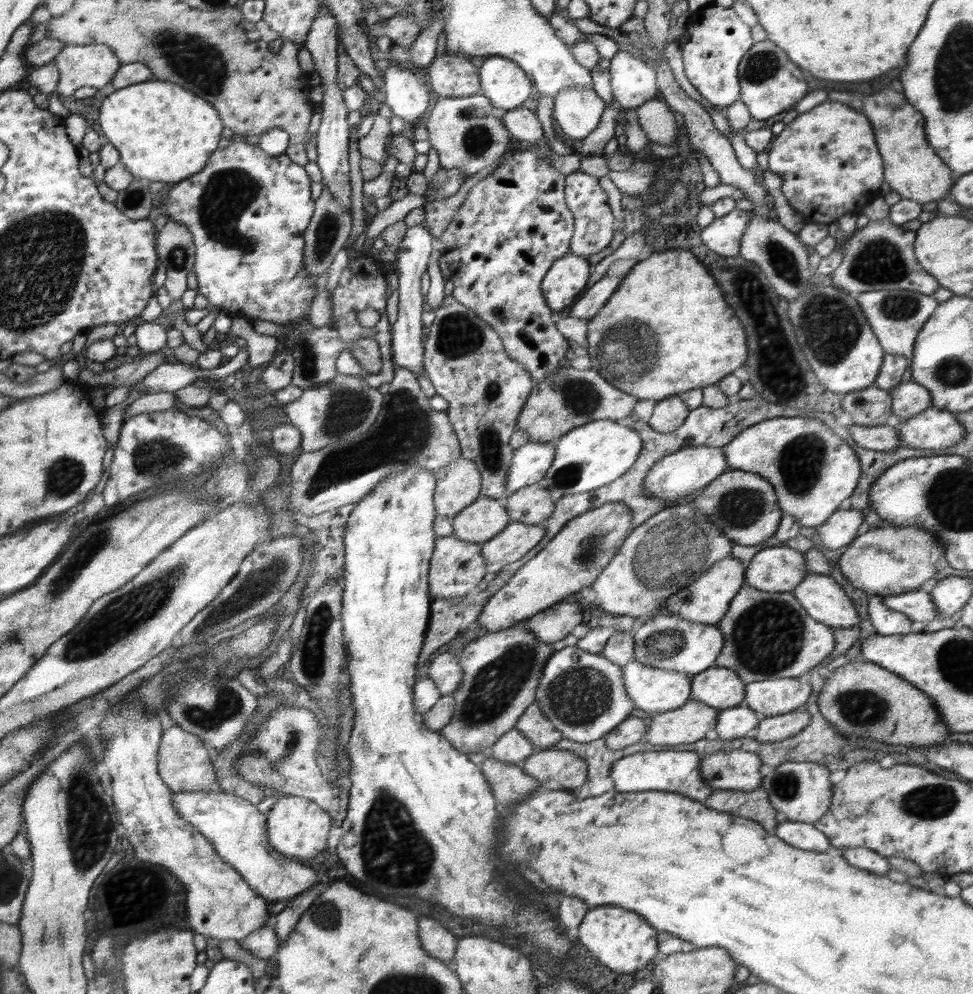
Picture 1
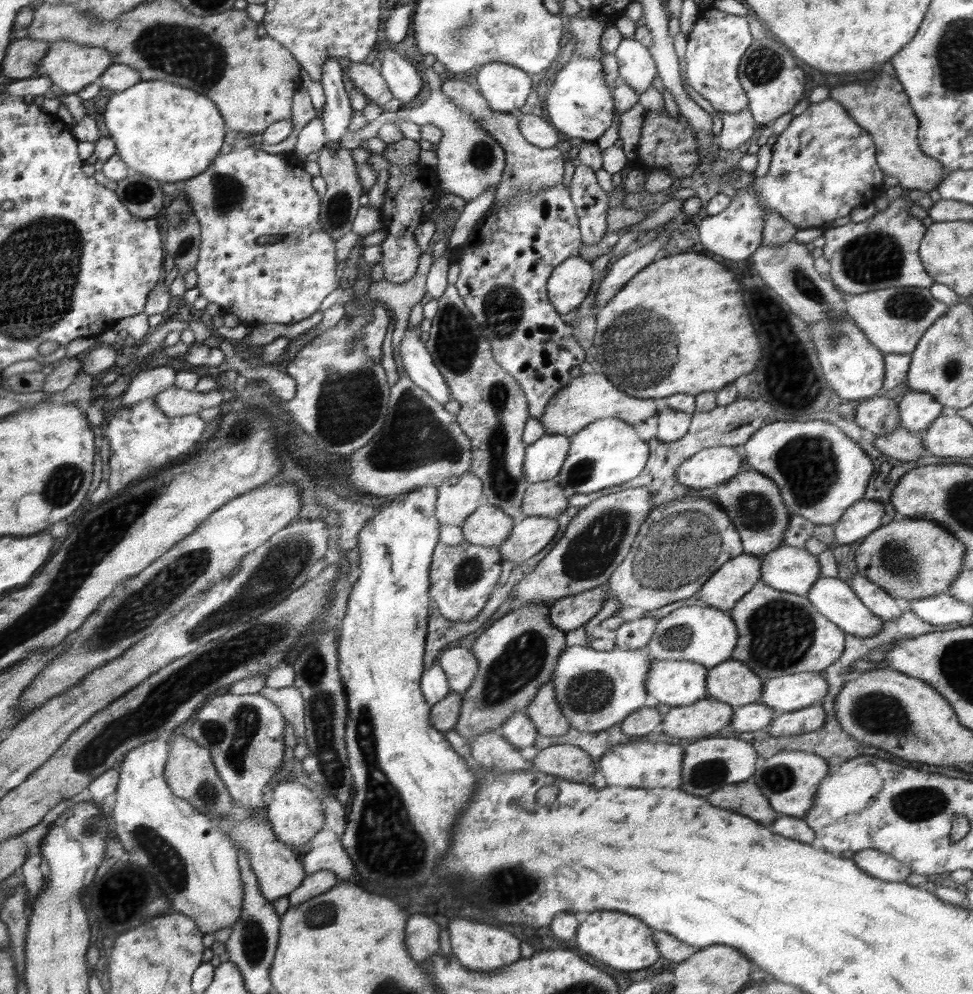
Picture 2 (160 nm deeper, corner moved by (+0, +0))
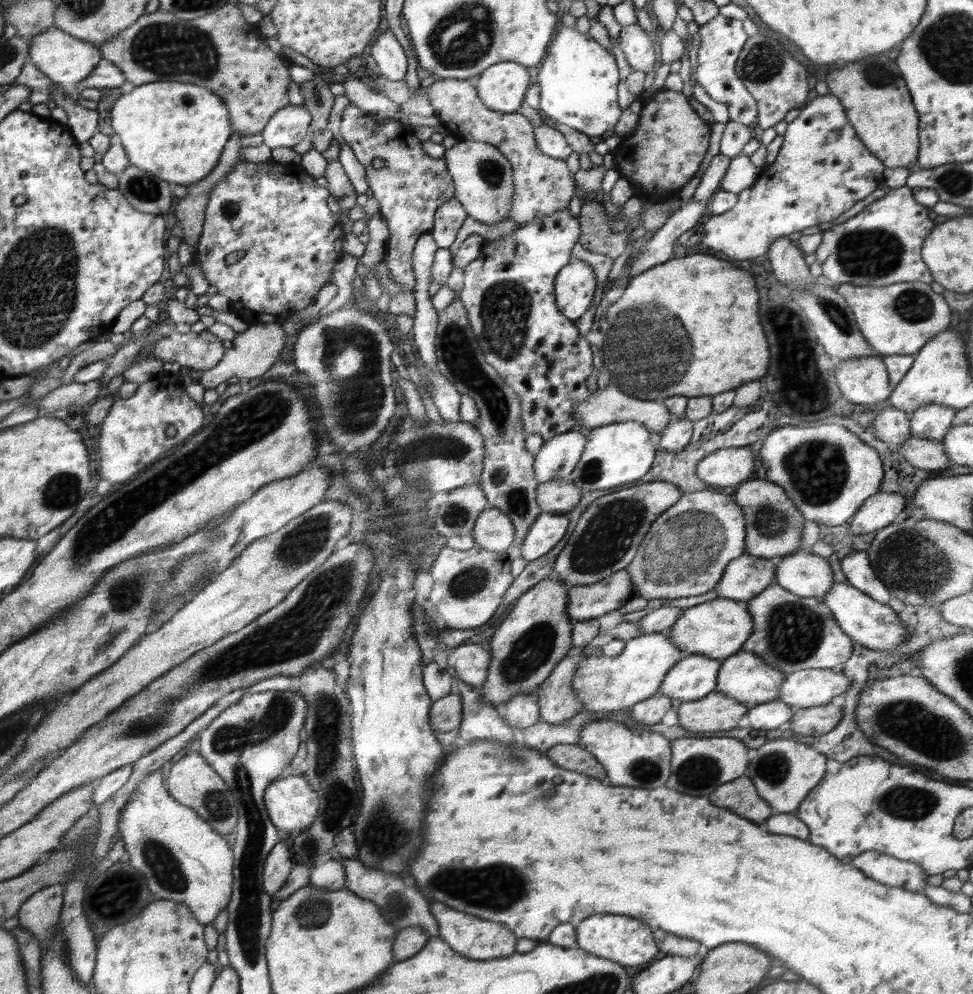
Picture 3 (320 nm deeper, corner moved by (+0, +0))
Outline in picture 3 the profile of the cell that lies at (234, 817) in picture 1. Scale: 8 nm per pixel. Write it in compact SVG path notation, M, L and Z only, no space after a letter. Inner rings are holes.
M287 839L277 843L265 862L264 888L270 896L281 891L291 874L290 870L294 868L290 852L286 848L286 841Z

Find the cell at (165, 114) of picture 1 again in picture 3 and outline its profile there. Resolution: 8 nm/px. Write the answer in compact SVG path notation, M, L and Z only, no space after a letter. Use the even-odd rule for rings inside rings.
M154 82L134 87L131 92L120 95L113 104L111 121L126 151L129 164L154 172L173 186L190 185L205 179L220 162L224 144L230 138L229 109L225 101L210 89L197 84L182 82Z

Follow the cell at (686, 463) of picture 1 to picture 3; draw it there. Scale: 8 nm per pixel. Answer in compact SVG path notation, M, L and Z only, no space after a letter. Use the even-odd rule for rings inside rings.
M730 447L710 453L697 466L697 477L710 487L734 486L753 478L754 459L750 447Z

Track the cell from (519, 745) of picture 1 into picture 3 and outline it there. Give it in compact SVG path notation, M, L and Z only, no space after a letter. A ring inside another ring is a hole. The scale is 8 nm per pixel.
M537 691L518 695L506 703L506 720L510 726L528 728L540 720L540 711L537 701Z

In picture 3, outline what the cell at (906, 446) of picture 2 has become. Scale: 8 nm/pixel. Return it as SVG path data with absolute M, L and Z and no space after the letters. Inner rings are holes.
M911 435L906 444L898 446L899 451L912 466L924 470L944 470L950 466L941 442L924 440Z

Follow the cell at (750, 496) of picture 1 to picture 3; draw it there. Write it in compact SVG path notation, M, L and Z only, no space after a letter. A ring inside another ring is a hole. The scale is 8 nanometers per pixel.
M756 476L739 485L736 493L731 496L734 496L745 512L745 528L748 530L745 536L745 553L766 559L777 559L796 552L801 544L805 517L785 489L774 484L772 480L762 480Z

